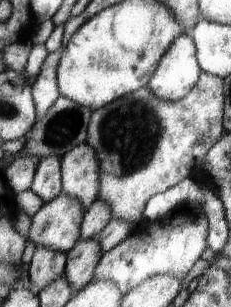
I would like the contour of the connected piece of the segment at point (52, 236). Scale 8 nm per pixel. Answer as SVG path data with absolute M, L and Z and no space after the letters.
M60 193L32 217L30 239L35 245L68 253L81 240L84 210L78 199Z

